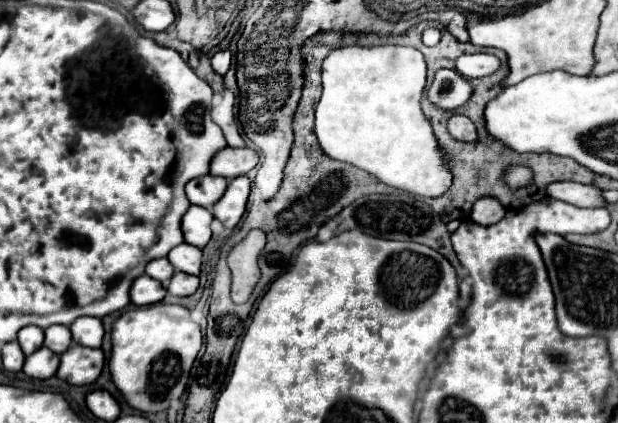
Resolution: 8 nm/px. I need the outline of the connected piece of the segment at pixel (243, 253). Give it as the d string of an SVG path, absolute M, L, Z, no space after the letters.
M253 231L227 257L232 275L231 298L235 303L245 303L260 279L258 257L265 241L263 231Z

